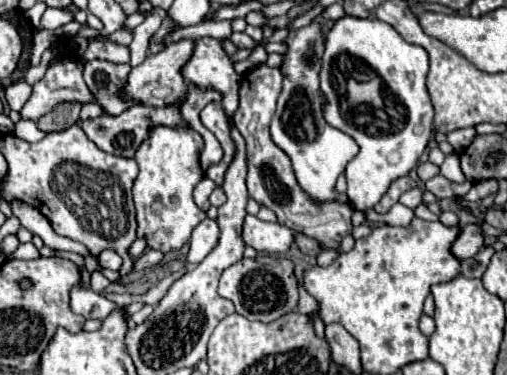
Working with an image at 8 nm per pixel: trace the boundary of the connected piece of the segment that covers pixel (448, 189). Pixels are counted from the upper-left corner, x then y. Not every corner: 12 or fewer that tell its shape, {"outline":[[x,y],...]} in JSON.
{"outline":[[443,175],[425,183],[437,199],[465,195],[471,183],[453,183]]}

